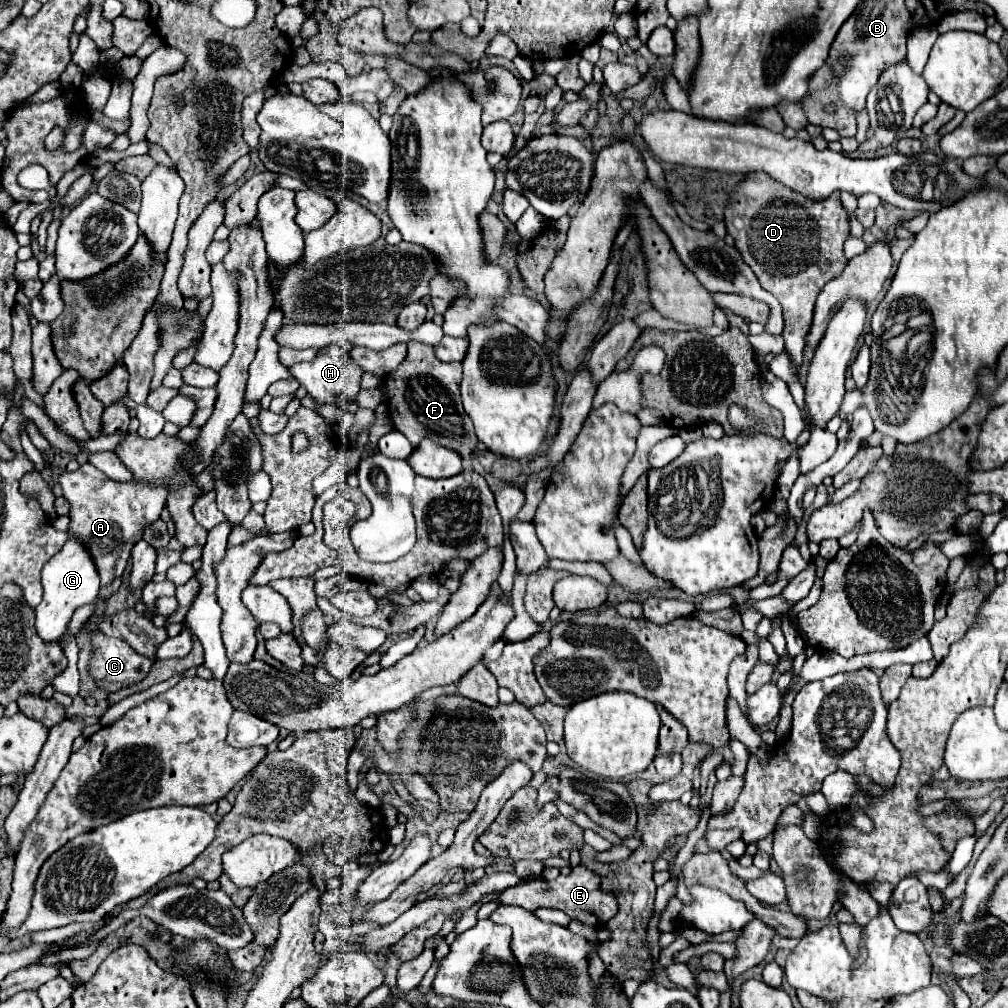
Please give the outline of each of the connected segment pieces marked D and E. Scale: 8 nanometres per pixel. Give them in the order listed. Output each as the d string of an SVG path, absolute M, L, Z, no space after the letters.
M752 172L732 194L726 208L726 230L734 238L734 246L744 262L758 276L762 288L782 304L786 322L782 338L798 368L812 324L816 296L848 262L844 258L844 242L850 236L850 216L840 204L840 194L834 192L826 200L808 200L766 172Z
M576 866L568 876L558 876L554 882L548 884L544 878L536 880L526 880L520 882L518 886L504 890L502 896L498 898L502 904L516 904L526 910L536 910L536 908L558 908L564 910L572 920L584 922L588 926L604 926L610 918L616 916L616 898L614 894L606 892L600 888L600 878L598 874L592 874L592 870L586 870L586 866Z

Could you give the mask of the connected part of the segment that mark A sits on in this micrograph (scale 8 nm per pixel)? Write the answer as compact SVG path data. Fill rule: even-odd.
M92 464L80 466L76 472L64 472L58 478L62 494L70 504L68 532L74 534L92 554L94 566L98 566L100 584L106 586L114 578L122 576L132 546L142 538L146 526L158 520L166 506L168 490L164 486L152 488L140 482L114 482Z

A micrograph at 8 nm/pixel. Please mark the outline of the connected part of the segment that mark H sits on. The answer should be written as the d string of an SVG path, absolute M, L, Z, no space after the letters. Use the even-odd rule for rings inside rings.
M330 344L330 346L320 348L318 350L318 356L314 360L294 364L290 368L290 372L308 390L308 394L314 400L320 400L324 404L334 404L338 394L348 394L354 400L358 396L358 392L360 392L360 376L362 376L362 370L360 370L358 364L354 364L354 360L350 358L350 354L346 354L346 352L342 352L338 348L338 344Z

